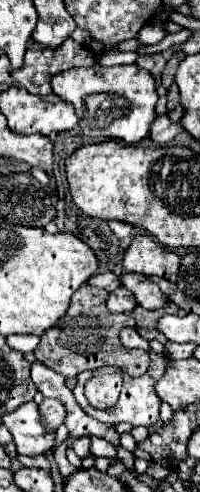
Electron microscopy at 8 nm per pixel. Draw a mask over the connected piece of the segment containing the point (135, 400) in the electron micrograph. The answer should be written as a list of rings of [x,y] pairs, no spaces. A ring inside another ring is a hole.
[[[149,350],[149,356],[151,356],[149,370],[147,370],[143,376],[139,376],[139,378],[133,378],[133,376],[129,376],[129,374],[125,374],[125,372],[121,372],[119,368],[113,368],[113,366],[105,366],[105,368],[93,370],[93,372],[81,372],[81,374],[77,376],[77,386],[73,388],[73,394],[75,394],[77,402],[79,402],[79,406],[81,406],[89,416],[93,416],[95,420],[105,422],[105,424],[129,422],[131,426],[145,426],[147,430],[153,430],[153,428],[157,426],[157,422],[159,422],[159,408],[161,408],[161,398],[159,398],[157,392],[155,392],[155,384],[157,384],[157,380],[161,380],[161,376],[165,374],[167,362],[169,362],[169,360],[167,360],[165,354],[157,354],[157,352],[153,352],[153,350]],[[101,374],[121,374],[121,376],[123,376],[123,390],[121,390],[121,396],[119,396],[117,404],[111,406],[111,408],[107,408],[107,410],[97,410],[97,408],[93,408],[93,406],[89,404],[87,396],[83,394],[85,382],[87,382],[89,378],[101,376]]]

